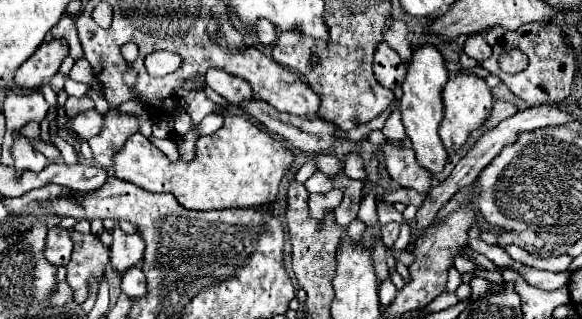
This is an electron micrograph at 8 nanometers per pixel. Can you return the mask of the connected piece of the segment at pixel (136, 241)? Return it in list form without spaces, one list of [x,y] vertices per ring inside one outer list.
[[[119,226],[113,228],[113,246],[111,246],[111,266],[123,274],[129,268],[137,266],[143,258],[143,250],[145,250],[145,242],[141,242],[139,234],[123,234],[123,230]]]

